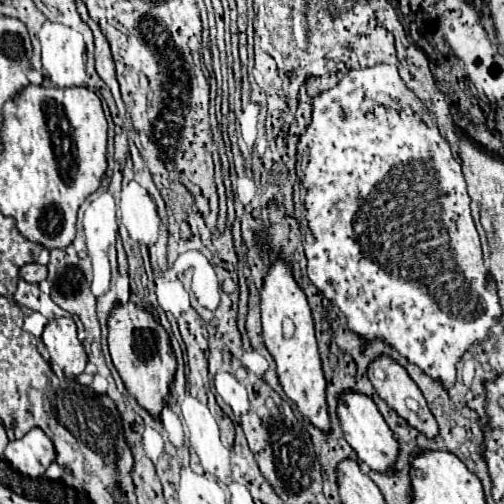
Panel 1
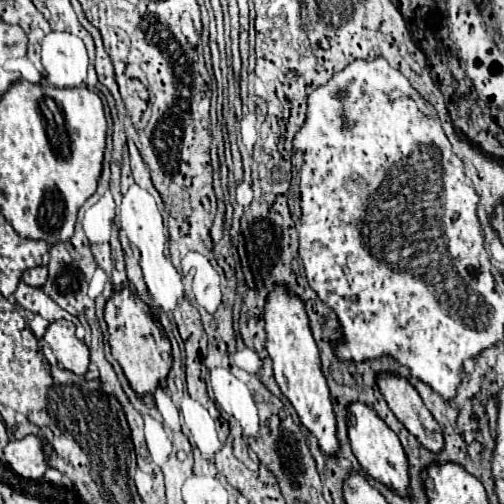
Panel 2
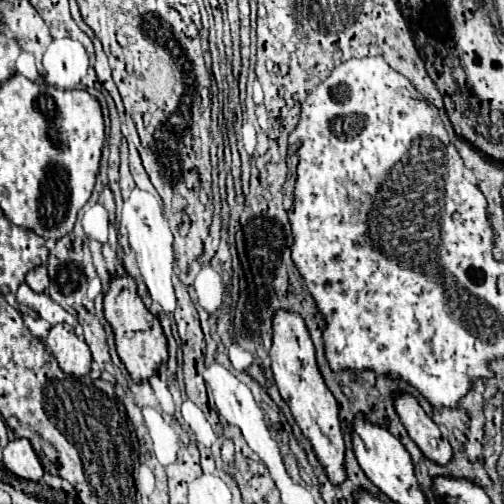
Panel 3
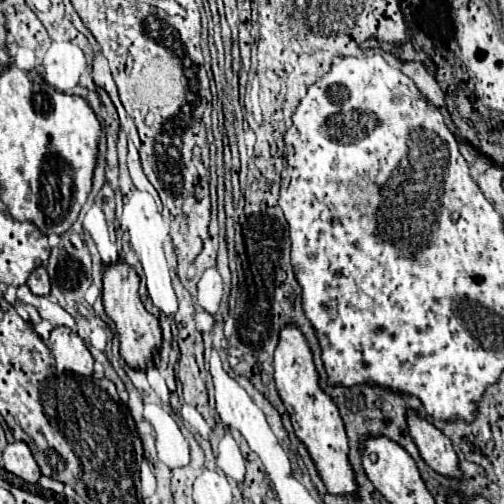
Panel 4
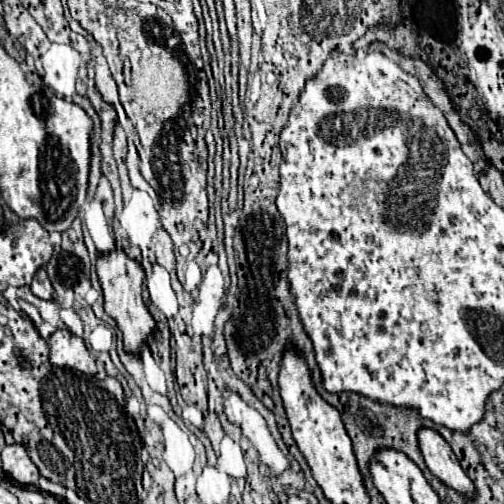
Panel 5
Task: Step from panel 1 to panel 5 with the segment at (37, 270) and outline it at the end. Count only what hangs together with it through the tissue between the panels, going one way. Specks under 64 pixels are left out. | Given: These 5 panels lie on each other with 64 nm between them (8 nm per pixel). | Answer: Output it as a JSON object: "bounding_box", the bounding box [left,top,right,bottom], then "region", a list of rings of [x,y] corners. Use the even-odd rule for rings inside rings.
{"bounding_box":[30,268,54,300],"region":[[[40,268],[40,272],[36,272],[30,288],[32,288],[32,294],[34,294],[34,296],[38,296],[38,298],[42,298],[42,300],[52,300],[54,290],[52,290],[52,284],[50,284],[48,274],[46,274],[44,268]]]}

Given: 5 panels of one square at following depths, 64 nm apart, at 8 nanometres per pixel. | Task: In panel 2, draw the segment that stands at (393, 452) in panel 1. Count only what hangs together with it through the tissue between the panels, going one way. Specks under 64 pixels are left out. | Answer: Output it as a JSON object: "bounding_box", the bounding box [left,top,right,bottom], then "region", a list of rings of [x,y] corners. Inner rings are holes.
{"bounding_box":[346,402,410,494],"region":[[[352,402],[348,406],[348,416],[346,416],[346,424],[348,424],[348,438],[352,444],[352,452],[358,458],[360,466],[378,482],[394,488],[398,494],[406,494],[410,480],[408,480],[408,460],[404,454],[404,448],[396,436],[396,432],[392,432],[388,428],[388,424],[384,424],[384,420],[380,420],[380,416],[376,416],[374,408],[364,404],[364,402]]]}

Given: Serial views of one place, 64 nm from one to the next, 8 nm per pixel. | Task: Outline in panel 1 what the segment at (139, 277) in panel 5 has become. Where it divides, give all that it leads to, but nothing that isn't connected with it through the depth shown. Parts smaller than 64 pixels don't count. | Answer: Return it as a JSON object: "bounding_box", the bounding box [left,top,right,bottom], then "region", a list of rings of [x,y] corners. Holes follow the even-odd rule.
{"bounding_box":[108,302,176,418],"region":[[[128,302],[126,306],[116,306],[112,310],[108,318],[108,328],[112,362],[122,376],[126,390],[152,418],[160,418],[176,374],[176,356],[166,330],[152,318],[152,314],[138,308],[134,302]]]}

